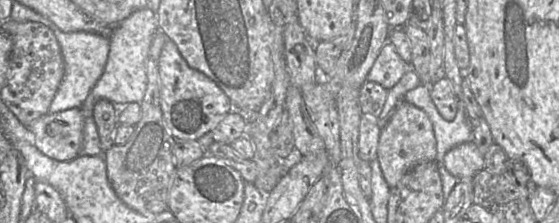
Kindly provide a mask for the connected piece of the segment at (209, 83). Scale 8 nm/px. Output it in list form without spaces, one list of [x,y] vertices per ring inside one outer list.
[[[166,39],[163,45],[158,66],[163,118],[176,140],[198,140],[233,111],[233,105],[226,94],[206,75],[189,67],[170,39]]]

